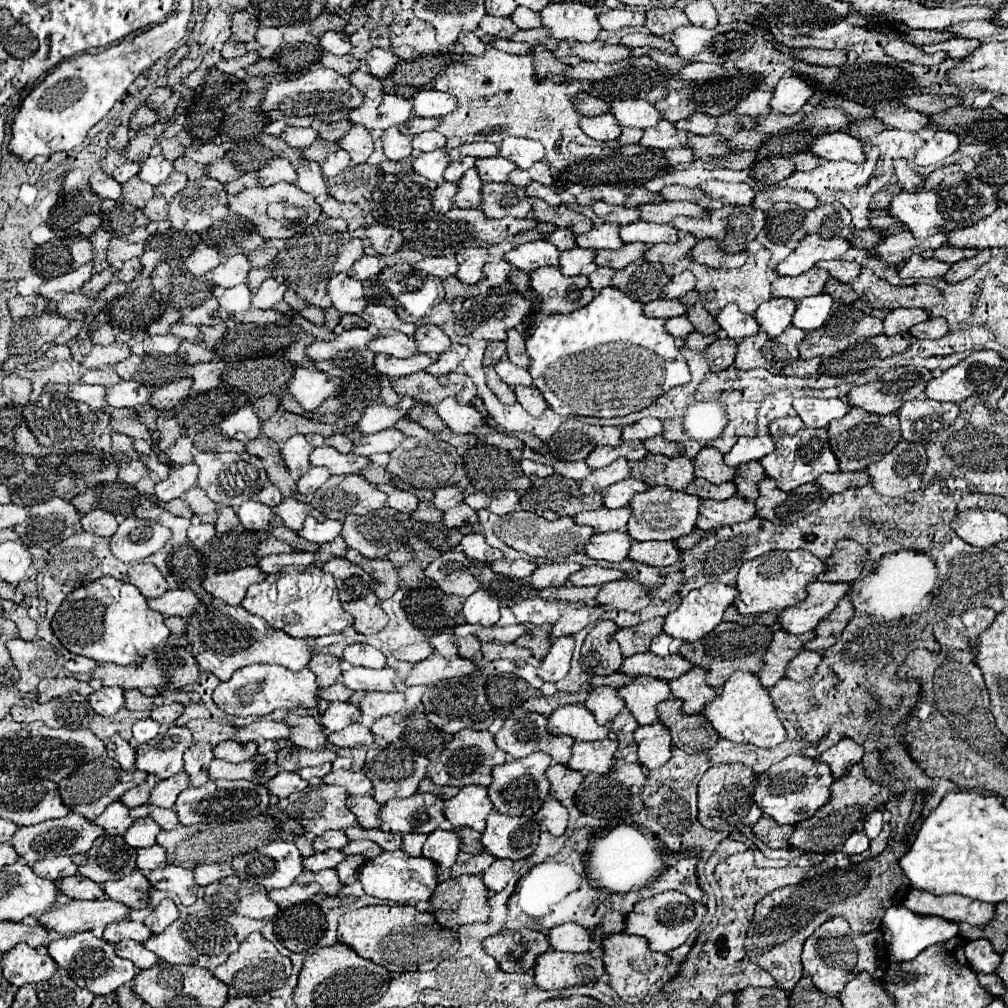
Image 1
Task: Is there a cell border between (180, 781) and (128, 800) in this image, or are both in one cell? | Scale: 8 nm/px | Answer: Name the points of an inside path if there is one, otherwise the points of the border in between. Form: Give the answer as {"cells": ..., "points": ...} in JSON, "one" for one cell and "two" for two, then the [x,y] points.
{"cells":"two","points":[[148,803],[148,795],[151,793],[151,790],[155,787],[155,784],[159,782],[159,779]]}

